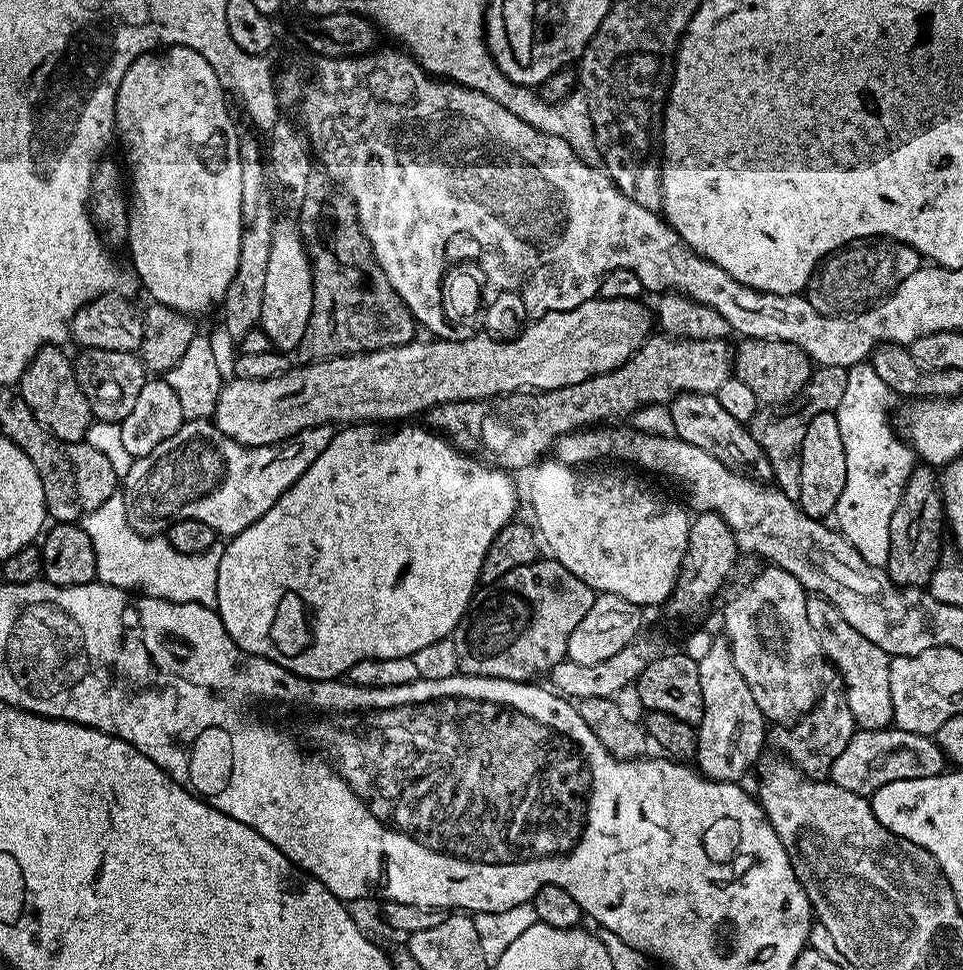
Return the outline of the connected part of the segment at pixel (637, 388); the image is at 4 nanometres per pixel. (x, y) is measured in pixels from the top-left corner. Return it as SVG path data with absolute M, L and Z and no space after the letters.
M672 334L649 335L642 347L622 366L610 370L606 374L598 374L586 382L578 382L574 386L555 388L549 392L525 390L510 392L506 396L490 396L486 400L459 400L446 402L428 409L426 413L427 427L437 431L441 436L452 441L452 445L475 456L477 460L489 468L531 469L537 462L545 459L555 449L556 443L563 436L573 432L587 430L605 422L616 422L619 416L631 417L633 413L647 404L667 405L673 398L683 392L715 393L734 372L734 348L727 339L723 340L685 340Z

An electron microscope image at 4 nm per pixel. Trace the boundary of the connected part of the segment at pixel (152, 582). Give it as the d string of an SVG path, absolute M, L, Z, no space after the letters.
M123 495L106 498L98 510L84 517L82 527L90 534L96 559L96 580L115 588L142 596L153 596L175 604L201 604L216 607L218 598L218 562L222 562L223 547L217 546L197 556L176 552L163 535L143 536L130 526Z

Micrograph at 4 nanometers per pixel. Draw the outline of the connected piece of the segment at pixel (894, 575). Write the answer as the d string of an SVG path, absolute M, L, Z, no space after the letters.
M931 467L913 468L902 498L890 518L890 558L886 565L889 578L901 589L923 589L934 570L941 567L940 535L946 532L944 499L940 497L941 481Z

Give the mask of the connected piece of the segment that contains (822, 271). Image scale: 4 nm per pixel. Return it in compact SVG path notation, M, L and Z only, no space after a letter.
M869 238L853 242L833 252L812 273L806 298L824 316L855 314L869 306L875 306L891 296L894 289L910 274L922 267L922 257L908 244L887 238Z

